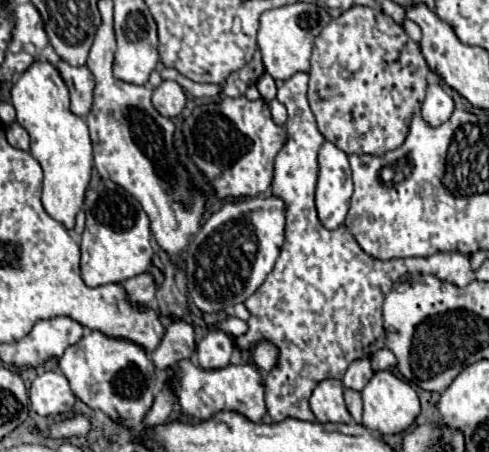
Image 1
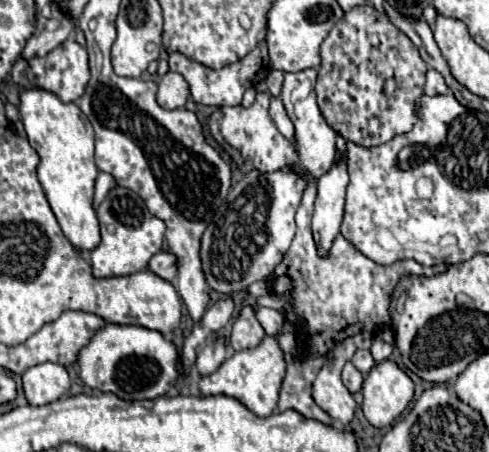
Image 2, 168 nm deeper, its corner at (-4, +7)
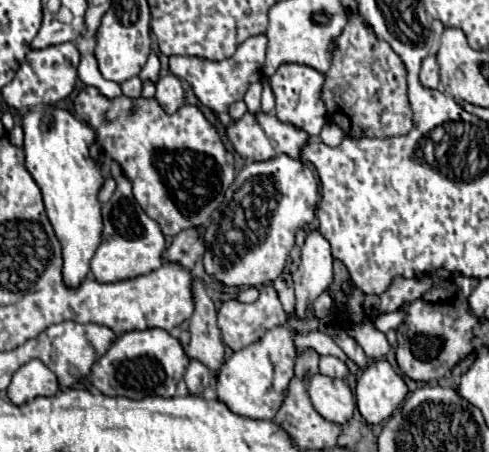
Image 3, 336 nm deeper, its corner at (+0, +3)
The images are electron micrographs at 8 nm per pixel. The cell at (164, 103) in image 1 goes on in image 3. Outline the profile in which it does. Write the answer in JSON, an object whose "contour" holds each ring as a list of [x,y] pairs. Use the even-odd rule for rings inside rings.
{"contour":[[[167,74],[165,78],[159,78],[155,100],[159,102],[159,106],[167,114],[175,114],[185,104],[185,92],[183,92],[181,80],[173,74]]]}

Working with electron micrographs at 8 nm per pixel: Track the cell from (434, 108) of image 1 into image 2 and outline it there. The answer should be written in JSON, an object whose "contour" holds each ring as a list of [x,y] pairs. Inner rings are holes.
{"contour":[[[429,70],[427,72],[427,82],[425,82],[425,94],[427,96],[439,96],[439,94],[445,94],[449,88],[443,80],[443,76],[435,70]]]}

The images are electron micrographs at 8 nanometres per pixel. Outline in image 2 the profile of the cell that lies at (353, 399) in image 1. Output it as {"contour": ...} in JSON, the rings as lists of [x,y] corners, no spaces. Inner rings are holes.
{"contour":[[[351,362],[345,364],[341,378],[343,378],[343,384],[347,386],[347,390],[351,394],[357,394],[361,390],[361,386],[363,386],[363,376],[361,376],[361,372]]]}

